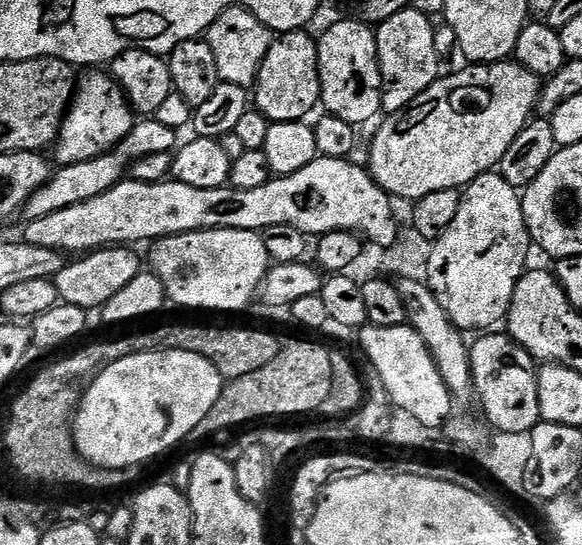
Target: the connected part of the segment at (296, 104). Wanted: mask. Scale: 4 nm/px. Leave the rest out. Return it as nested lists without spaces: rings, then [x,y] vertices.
[[[305,29],[278,34],[264,56],[258,80],[252,87],[252,102],[256,109],[276,122],[300,122],[309,119],[314,105],[319,105],[322,96],[320,72],[318,71],[318,44],[315,35]]]

